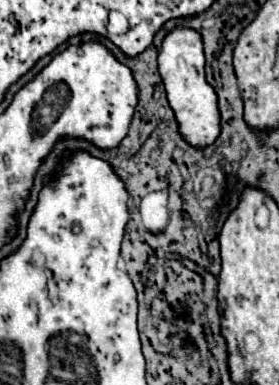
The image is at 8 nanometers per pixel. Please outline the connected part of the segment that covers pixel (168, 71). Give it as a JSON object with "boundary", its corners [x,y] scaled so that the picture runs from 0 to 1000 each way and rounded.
{"boundary":[[[620,75],[570,132],[570,190],[599,236],[606,278],[627,294],[649,356],[699,387],[735,387],[771,371],[792,345],[778,242],[735,210],[735,143],[720,91],[692,75]]]}

